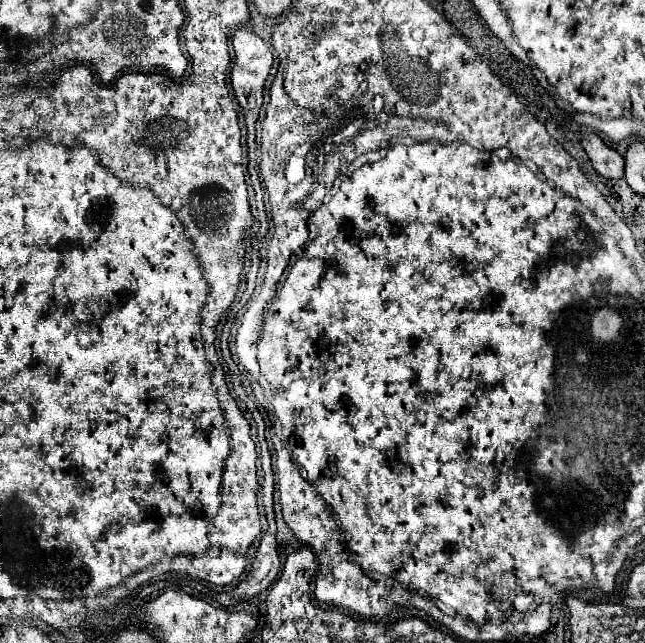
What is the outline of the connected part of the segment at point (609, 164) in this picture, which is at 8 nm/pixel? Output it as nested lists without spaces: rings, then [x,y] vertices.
[[[595,133],[587,135],[581,141],[581,145],[587,151],[593,169],[599,175],[603,175],[607,179],[619,179],[619,177],[623,177],[623,167],[625,167],[623,157],[617,151],[613,151],[611,147],[607,147]]]

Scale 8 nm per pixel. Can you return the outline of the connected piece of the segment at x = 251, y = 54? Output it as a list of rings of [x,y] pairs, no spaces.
[[[239,29],[233,35],[233,51],[235,51],[235,61],[233,61],[233,69],[231,69],[231,85],[235,91],[235,97],[245,113],[245,123],[247,123],[247,146],[249,159],[256,159],[257,145],[255,142],[255,124],[259,117],[259,109],[263,103],[263,85],[265,79],[269,75],[269,69],[273,65],[273,55],[269,51],[269,47],[265,45],[265,41],[261,37],[257,37],[253,31],[247,29]]]

